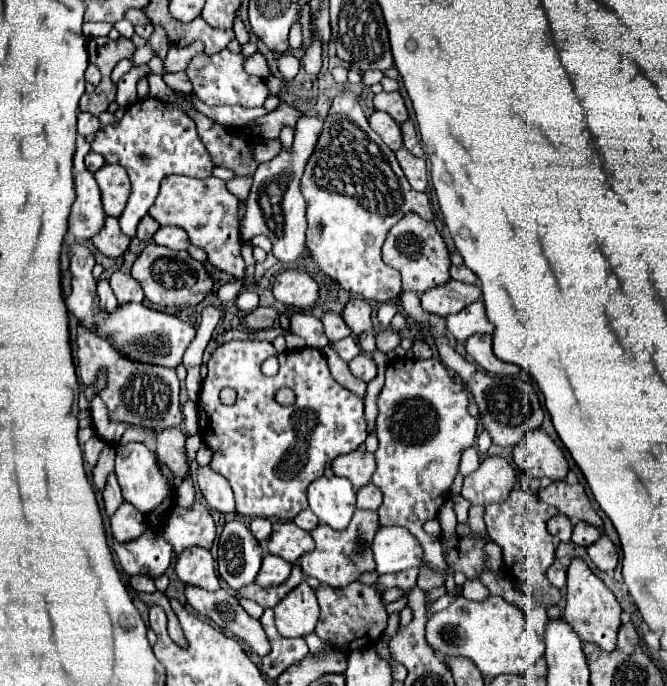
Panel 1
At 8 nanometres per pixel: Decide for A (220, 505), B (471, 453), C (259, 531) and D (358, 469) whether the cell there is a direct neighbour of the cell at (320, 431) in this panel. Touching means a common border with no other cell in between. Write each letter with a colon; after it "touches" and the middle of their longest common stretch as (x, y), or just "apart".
A: touches (228, 484)
B: apart
C: touches (261, 517)
D: touches (344, 453)

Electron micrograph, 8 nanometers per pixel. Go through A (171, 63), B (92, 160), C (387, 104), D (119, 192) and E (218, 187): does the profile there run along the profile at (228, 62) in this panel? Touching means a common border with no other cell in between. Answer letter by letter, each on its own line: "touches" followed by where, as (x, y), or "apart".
A: touches (192, 58)
B: apart
C: apart
D: apart
E: apart

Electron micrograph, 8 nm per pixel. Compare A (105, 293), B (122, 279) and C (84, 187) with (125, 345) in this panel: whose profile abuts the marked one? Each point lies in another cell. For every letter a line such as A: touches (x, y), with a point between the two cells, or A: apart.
A: touches (99, 302)
B: touches (131, 301)
C: touches (79, 242)

